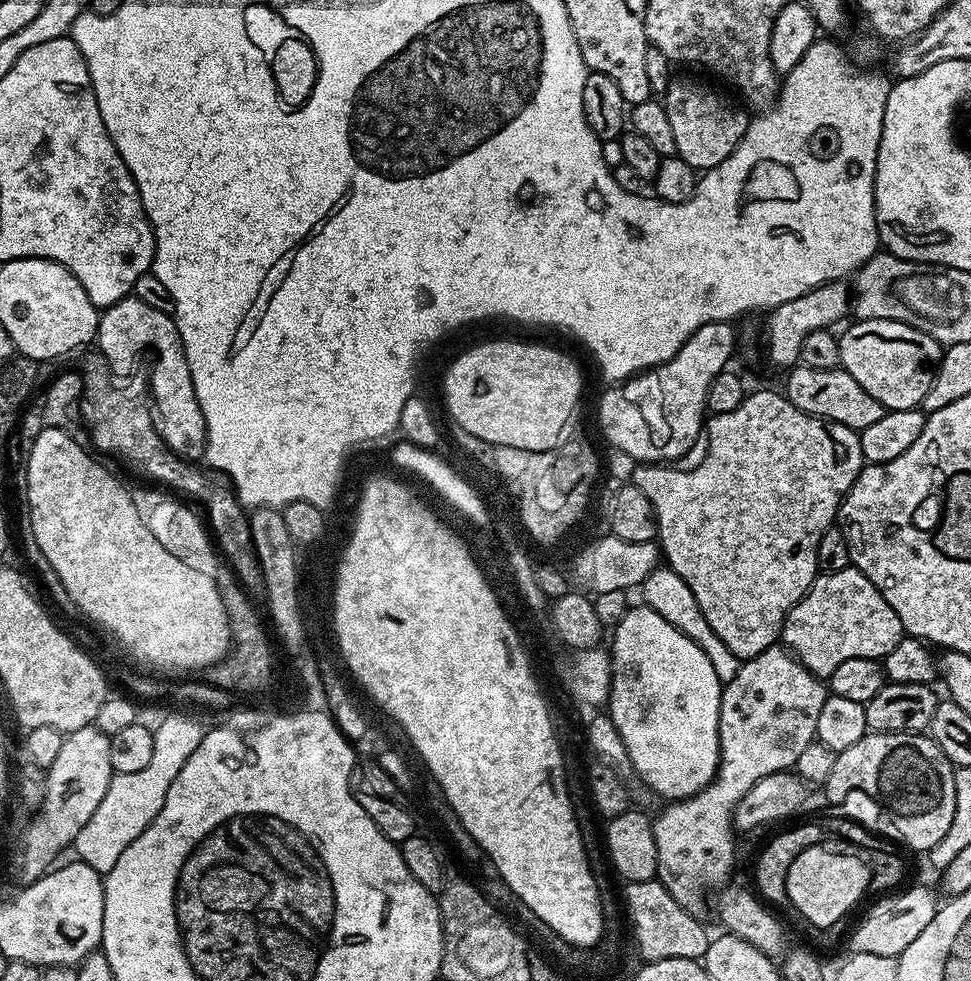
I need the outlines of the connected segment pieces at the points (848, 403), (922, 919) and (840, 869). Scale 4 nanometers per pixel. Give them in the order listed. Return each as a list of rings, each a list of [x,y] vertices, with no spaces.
[[[796,366],[787,373],[787,376],[788,401],[806,414],[823,420],[842,422],[842,426],[850,426],[857,430],[871,426],[873,422],[878,422],[884,417],[886,411],[884,404],[878,402],[874,394],[870,394],[870,390],[862,390],[862,385],[843,366],[830,370]]]
[[[908,888],[905,892],[899,892],[881,895],[877,899],[880,901],[861,918],[860,925],[852,932],[852,937],[850,932],[846,943],[852,947],[853,953],[898,958],[906,950],[906,946],[910,946],[910,942],[914,942],[914,938],[918,938],[918,934],[922,934],[926,926],[930,926],[938,907],[935,894],[928,888]]]
[[[828,846],[807,848],[790,862],[786,890],[789,905],[796,907],[808,924],[828,927],[844,920],[847,912],[869,891],[869,865],[848,852],[831,852]]]

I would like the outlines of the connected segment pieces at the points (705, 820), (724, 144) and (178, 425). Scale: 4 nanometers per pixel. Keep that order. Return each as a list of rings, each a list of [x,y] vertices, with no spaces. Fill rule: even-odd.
[[[783,646],[767,648],[762,650],[762,654],[743,661],[738,674],[734,674],[732,681],[723,685],[718,714],[720,764],[716,768],[716,775],[704,789],[693,796],[665,803],[665,808],[652,820],[654,846],[658,850],[656,874],[666,890],[670,890],[674,902],[689,910],[696,910],[703,902],[706,890],[715,893],[729,883],[727,880],[731,878],[732,867],[736,864],[738,832],[734,821],[738,802],[744,800],[746,790],[750,790],[754,782],[775,772],[795,769],[802,750],[806,750],[806,746],[816,740],[818,713],[822,711],[829,694],[825,681],[806,670],[806,666]]]
[[[688,80],[681,84],[669,83],[668,91],[663,93],[662,103],[666,118],[670,118],[670,127],[674,130],[676,155],[697,170],[718,166],[718,162],[725,160],[736,149],[748,129],[749,113],[735,108],[722,93],[704,84],[691,84]]]
[[[129,294],[117,304],[112,304],[100,312],[100,325],[96,331],[95,343],[100,344],[98,352],[104,357],[107,367],[116,372],[130,371],[136,355],[143,348],[157,348],[160,351],[156,372],[168,383],[168,392],[160,396],[160,412],[158,408],[160,436],[168,445],[168,449],[177,456],[189,462],[199,461],[208,447],[208,427],[202,414],[202,406],[194,394],[190,366],[186,362],[175,319],[162,310],[154,310],[154,306],[146,306],[146,302],[139,300],[136,295]]]

